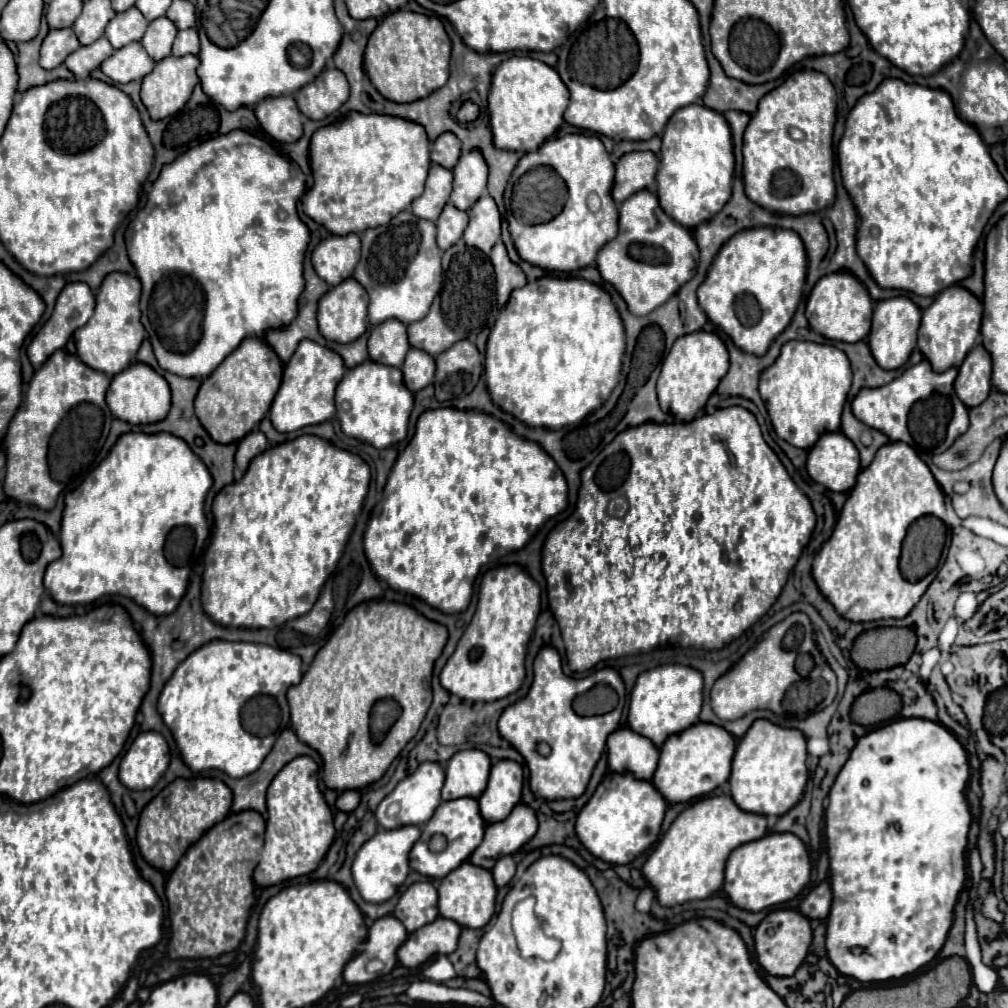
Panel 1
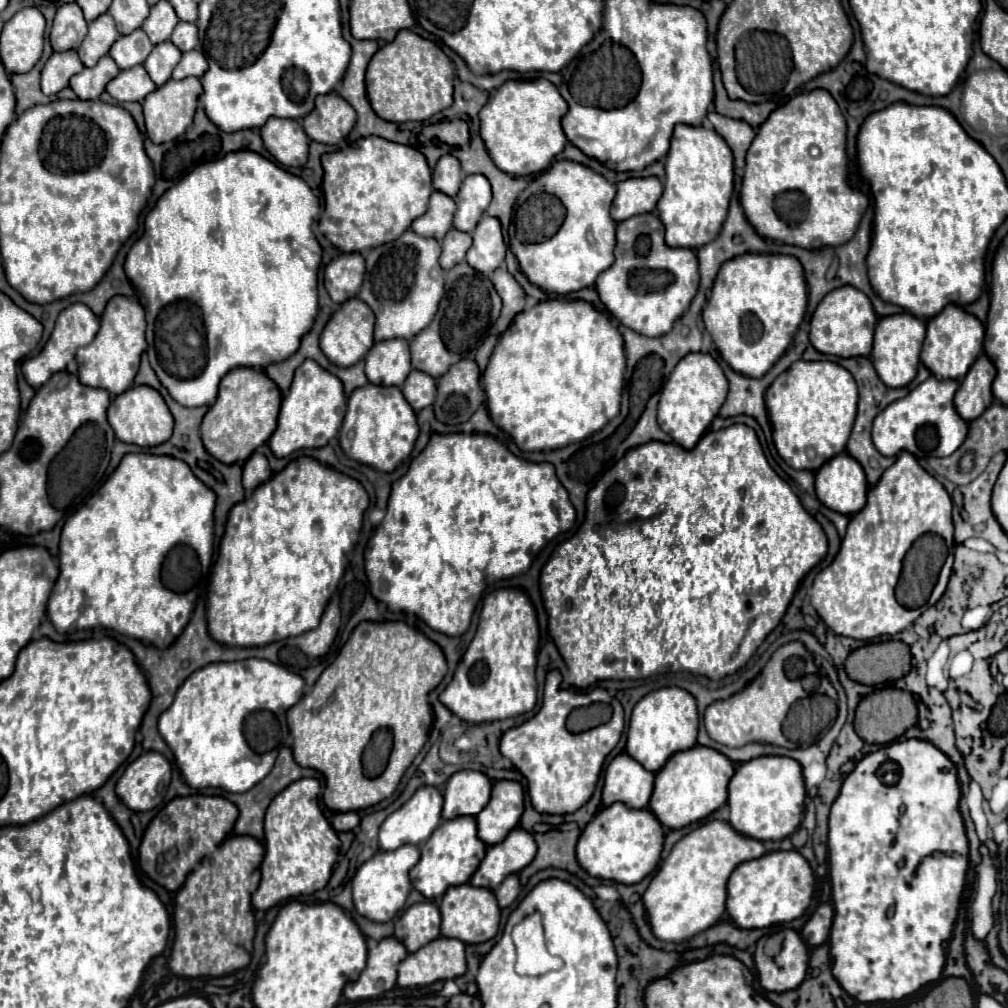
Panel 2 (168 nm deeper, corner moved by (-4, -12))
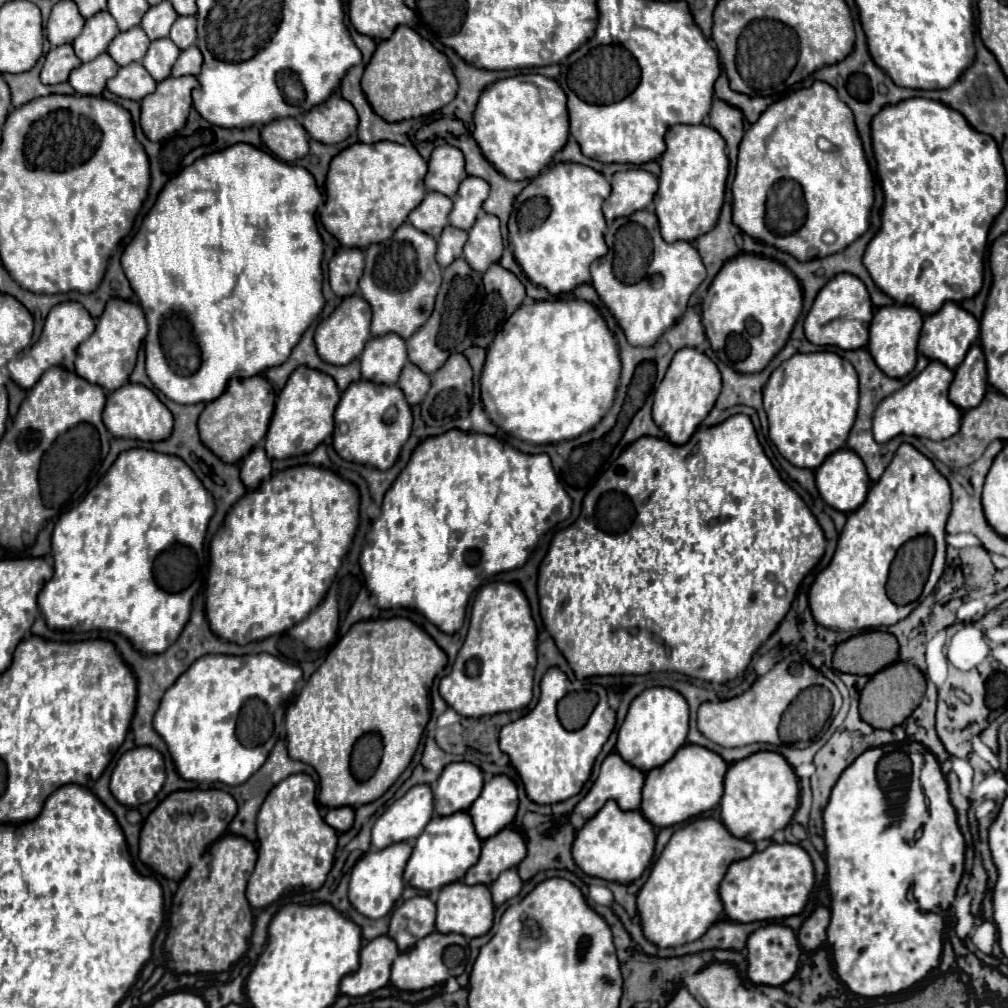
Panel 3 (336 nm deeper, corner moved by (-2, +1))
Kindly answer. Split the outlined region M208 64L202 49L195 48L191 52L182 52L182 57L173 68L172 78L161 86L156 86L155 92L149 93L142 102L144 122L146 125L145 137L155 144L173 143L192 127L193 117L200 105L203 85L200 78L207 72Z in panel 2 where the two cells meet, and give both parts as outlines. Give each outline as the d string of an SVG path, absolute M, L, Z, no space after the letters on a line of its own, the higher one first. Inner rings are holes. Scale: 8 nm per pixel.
M195 48L191 52L182 52L182 57L172 71L172 79L182 80L185 77L203 77L207 72L208 64L202 49Z
M189 76L182 80L169 79L161 86L156 86L155 92L149 93L142 102L144 122L146 125L145 137L155 144L173 143L192 127L193 117L200 105L203 85L200 78Z

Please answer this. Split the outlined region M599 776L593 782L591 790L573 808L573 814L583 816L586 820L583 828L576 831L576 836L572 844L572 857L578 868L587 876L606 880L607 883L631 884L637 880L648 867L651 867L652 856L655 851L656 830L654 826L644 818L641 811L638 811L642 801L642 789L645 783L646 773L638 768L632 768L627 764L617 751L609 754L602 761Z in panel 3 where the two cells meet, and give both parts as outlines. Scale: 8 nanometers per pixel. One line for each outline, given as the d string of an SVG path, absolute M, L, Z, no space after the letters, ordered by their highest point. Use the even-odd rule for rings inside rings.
M617 751L606 756L600 769L597 780L573 808L573 814L581 814L585 820L590 820L609 800L616 801L624 812L640 808L646 773L632 768Z
M609 800L599 812L586 820L583 828L576 831L572 844L572 857L578 868L587 876L606 880L607 883L631 884L648 867L651 867L655 851L656 830L644 818L641 811L624 812L616 801Z

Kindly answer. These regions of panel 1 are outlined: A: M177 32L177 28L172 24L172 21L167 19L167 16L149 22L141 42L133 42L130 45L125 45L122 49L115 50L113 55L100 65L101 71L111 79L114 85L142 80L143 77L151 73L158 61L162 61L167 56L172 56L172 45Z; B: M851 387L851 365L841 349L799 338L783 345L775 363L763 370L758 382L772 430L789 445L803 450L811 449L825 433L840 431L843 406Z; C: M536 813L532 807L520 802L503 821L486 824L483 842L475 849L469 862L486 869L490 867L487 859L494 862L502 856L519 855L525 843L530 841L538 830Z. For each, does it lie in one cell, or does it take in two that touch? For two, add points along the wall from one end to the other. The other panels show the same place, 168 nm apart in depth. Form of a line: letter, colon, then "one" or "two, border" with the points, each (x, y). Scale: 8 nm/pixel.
A: two, border (141, 42), (147, 55), (156, 63)
B: one
C: one

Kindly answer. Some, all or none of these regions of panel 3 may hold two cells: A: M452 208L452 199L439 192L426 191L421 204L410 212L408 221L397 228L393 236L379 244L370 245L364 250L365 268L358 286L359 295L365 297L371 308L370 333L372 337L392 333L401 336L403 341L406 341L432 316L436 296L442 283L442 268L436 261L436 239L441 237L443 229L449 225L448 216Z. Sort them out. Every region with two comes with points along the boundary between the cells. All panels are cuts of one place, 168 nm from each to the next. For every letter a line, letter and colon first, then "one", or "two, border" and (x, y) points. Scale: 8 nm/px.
A: two, border (407, 222), (422, 231), (436, 238)

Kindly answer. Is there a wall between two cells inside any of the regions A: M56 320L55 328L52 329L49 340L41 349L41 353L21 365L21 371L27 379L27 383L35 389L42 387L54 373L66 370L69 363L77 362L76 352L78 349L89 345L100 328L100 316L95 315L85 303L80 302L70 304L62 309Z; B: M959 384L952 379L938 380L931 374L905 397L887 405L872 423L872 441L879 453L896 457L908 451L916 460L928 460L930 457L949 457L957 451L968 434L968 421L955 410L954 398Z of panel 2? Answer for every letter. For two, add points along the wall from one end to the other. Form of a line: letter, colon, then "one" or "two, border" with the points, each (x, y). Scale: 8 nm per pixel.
A: one
B: one

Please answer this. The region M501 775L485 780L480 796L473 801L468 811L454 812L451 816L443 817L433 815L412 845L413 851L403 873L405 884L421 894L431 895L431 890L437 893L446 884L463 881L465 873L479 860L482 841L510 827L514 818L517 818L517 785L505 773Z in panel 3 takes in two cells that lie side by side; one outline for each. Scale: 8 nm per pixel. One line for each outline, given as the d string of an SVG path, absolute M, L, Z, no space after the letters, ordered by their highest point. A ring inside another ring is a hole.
M505 773L501 775L485 780L480 796L468 809L477 837L482 841L510 827L517 818L517 785Z
M468 811L454 812L451 816L433 815L420 836L415 839L411 857L403 873L404 883L421 894L431 895L444 888L446 884L463 881L465 873L473 867L481 855L482 840L477 837L472 816Z

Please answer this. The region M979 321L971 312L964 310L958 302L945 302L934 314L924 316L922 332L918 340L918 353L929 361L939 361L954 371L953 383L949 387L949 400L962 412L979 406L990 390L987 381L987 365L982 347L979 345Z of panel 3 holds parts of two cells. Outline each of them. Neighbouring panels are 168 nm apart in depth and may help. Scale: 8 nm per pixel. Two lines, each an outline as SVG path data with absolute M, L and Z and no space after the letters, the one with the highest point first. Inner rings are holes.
M945 302L934 314L924 316L922 332L918 340L918 353L926 356L929 361L939 361L945 367L955 371L974 343L979 342L979 321L971 312L964 310L958 302Z
M976 342L954 371L953 383L949 387L949 400L962 412L969 411L979 406L988 390L985 355L979 342Z

